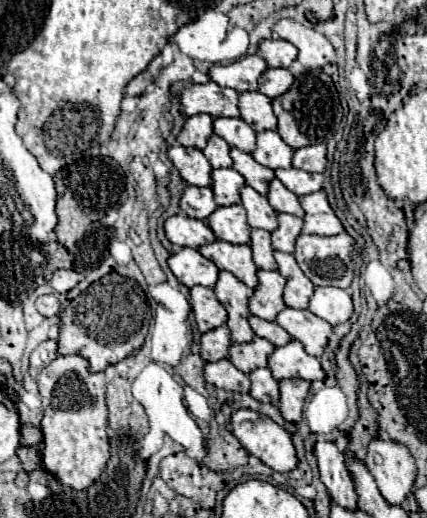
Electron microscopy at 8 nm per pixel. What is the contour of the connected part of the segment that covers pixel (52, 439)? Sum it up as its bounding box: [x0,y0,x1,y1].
[38,356,110,490]

